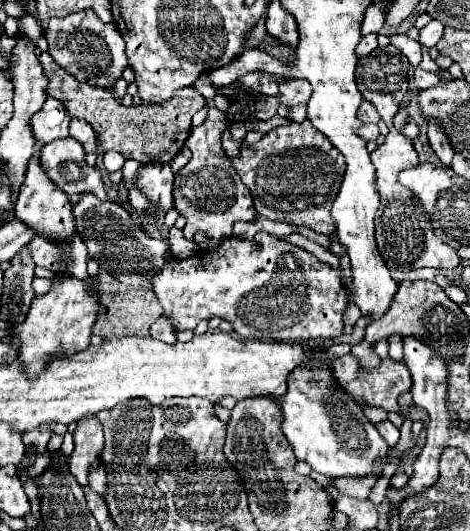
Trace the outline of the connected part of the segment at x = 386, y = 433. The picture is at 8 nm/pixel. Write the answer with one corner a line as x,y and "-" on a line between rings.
381,422
381,424
377,424
377,430
379,430
379,434
387,440
389,448
393,448
393,446
397,444
397,440
399,440
399,430
397,430
391,422

